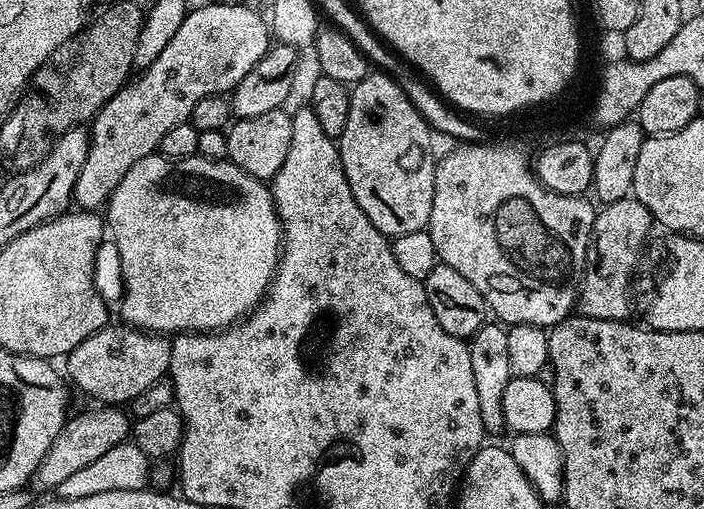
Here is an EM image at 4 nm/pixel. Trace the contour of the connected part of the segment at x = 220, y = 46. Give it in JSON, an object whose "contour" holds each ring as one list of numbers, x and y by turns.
{"contour":[[204,4,201,8,193,7,188,13,188,17,182,22,182,26,178,26,178,31,174,33,174,38,170,38,170,42,166,42,162,54,158,54,158,58,154,58,154,62,150,62,148,68,143,69,131,82,124,85,118,90,118,94,114,94,114,98,109,100,95,109,96,116,90,123,90,150,86,154,86,162,82,166,82,174,78,174,78,182,74,182,74,190,72,191,72,199,75,207,80,210,100,210,108,203,108,198,112,191,118,186,118,182,122,182,122,178,126,174,126,170,130,170,130,166,134,166,138,162,142,162,142,158,153,155,159,149,162,138,172,129,173,126,189,123,192,119,192,111,195,104,202,98,207,96,218,96,221,94,231,93,232,89,238,86,238,82,242,82,242,78,246,78,246,74,250,74,250,70,254,70,254,66,258,66,258,62,267,54,270,47,270,28,264,20,252,8,247,8,244,4]]}

